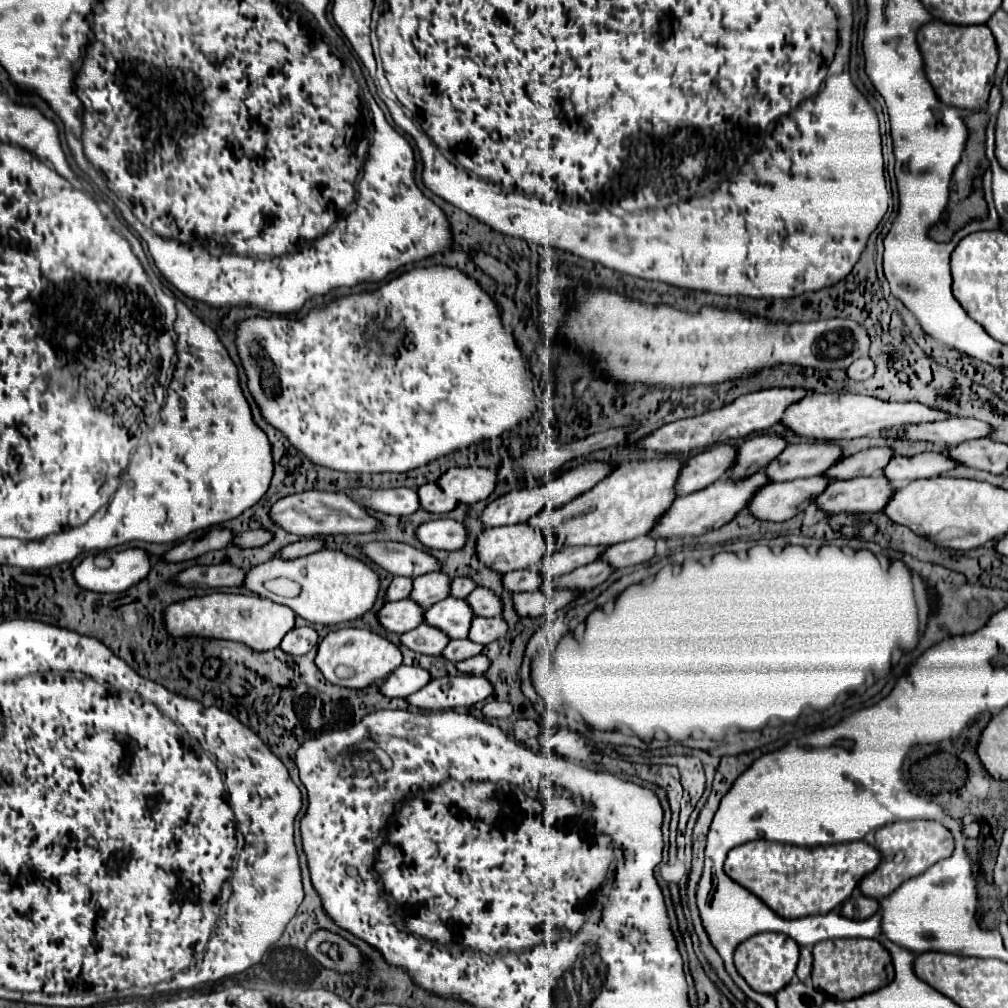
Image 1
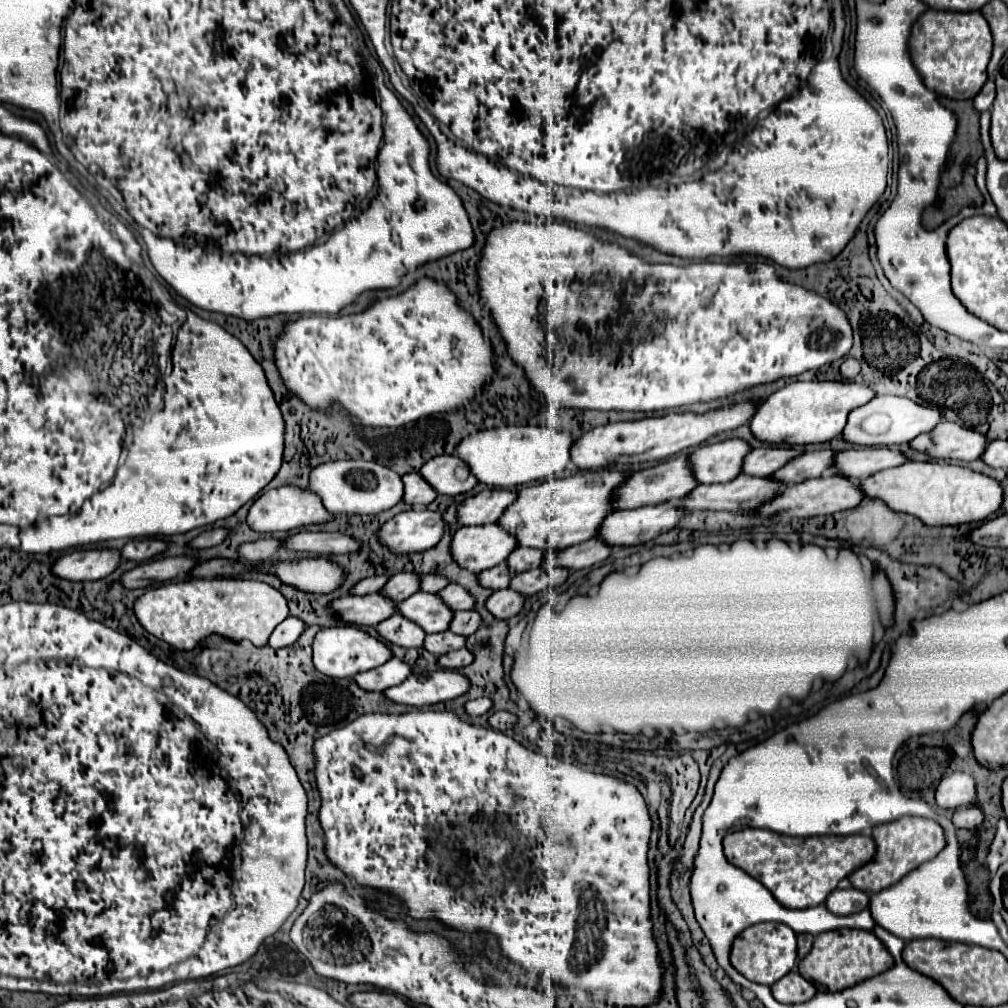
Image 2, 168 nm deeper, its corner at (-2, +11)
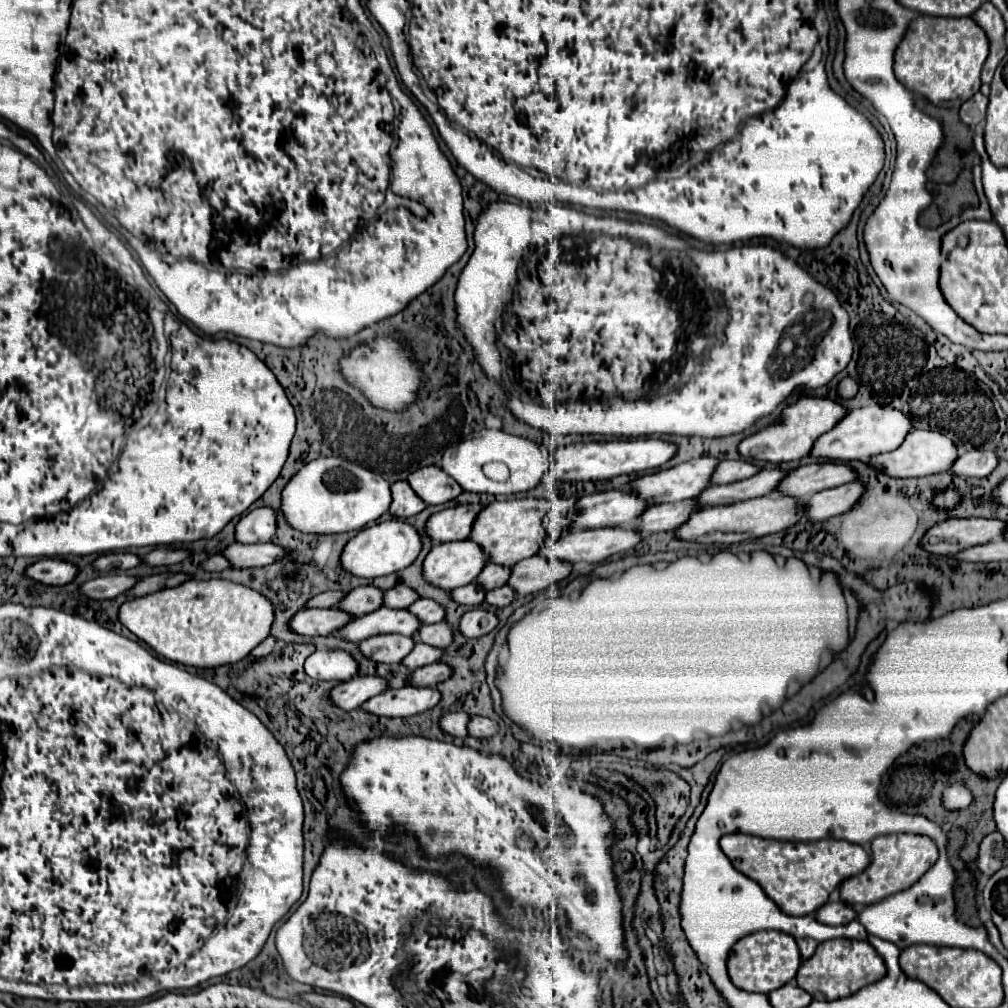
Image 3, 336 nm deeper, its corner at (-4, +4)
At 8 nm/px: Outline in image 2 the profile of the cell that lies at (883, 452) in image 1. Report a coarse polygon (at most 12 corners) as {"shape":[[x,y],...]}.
{"shape":[[834,451],[796,455],[770,479],[796,485],[828,475]]}

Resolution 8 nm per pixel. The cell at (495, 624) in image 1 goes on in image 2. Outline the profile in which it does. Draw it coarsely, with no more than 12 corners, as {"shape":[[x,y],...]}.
{"shape":[[456,611],[448,629],[466,637],[478,629],[476,611]]}

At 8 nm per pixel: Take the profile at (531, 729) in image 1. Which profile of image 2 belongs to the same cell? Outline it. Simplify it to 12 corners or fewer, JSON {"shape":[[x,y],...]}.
{"shape":[[494,711],[488,723],[490,727],[512,729],[516,717],[508,711]]}

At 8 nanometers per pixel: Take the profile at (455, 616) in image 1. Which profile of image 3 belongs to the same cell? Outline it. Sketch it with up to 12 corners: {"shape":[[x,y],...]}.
{"shape":[[382,606],[338,634],[352,642],[376,634],[412,638],[422,622]]}

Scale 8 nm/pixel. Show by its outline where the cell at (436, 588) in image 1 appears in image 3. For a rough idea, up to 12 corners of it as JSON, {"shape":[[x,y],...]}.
{"shape":[[354,588],[340,604],[342,610],[364,616],[382,608],[384,590]]}

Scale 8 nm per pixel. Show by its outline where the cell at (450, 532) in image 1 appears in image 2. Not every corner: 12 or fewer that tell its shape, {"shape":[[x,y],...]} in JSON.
{"shape":[[410,509],[376,535],[396,555],[434,547],[444,523],[438,513]]}

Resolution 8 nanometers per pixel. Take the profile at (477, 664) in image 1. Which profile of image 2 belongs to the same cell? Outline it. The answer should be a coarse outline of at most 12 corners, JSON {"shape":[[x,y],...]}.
{"shape":[[466,649],[450,651],[438,657],[442,669],[460,669],[472,663]]}

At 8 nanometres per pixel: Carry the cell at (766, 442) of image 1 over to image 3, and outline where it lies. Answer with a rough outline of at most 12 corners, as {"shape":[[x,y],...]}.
{"shape":[[688,460],[630,488],[652,504],[696,498],[722,460]]}

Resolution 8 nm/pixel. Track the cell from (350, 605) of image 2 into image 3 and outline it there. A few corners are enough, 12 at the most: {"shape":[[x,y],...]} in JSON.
{"shape":[[306,608],[292,630],[330,636],[356,616],[340,608]]}

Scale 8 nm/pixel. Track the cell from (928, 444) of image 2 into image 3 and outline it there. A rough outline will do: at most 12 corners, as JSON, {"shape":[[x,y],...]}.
{"shape":[[912,430],[872,466],[912,478],[952,470],[958,448],[934,430]]}

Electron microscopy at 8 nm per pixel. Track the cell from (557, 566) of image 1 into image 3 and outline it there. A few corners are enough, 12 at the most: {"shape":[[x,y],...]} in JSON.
{"shape":[[488,564],[476,582],[494,590],[508,584],[510,566]]}

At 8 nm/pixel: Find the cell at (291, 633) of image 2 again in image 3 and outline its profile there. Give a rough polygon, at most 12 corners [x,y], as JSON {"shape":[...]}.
{"shape":[[268,636],[258,648],[252,650],[252,656],[260,658],[272,654],[276,638]]}

